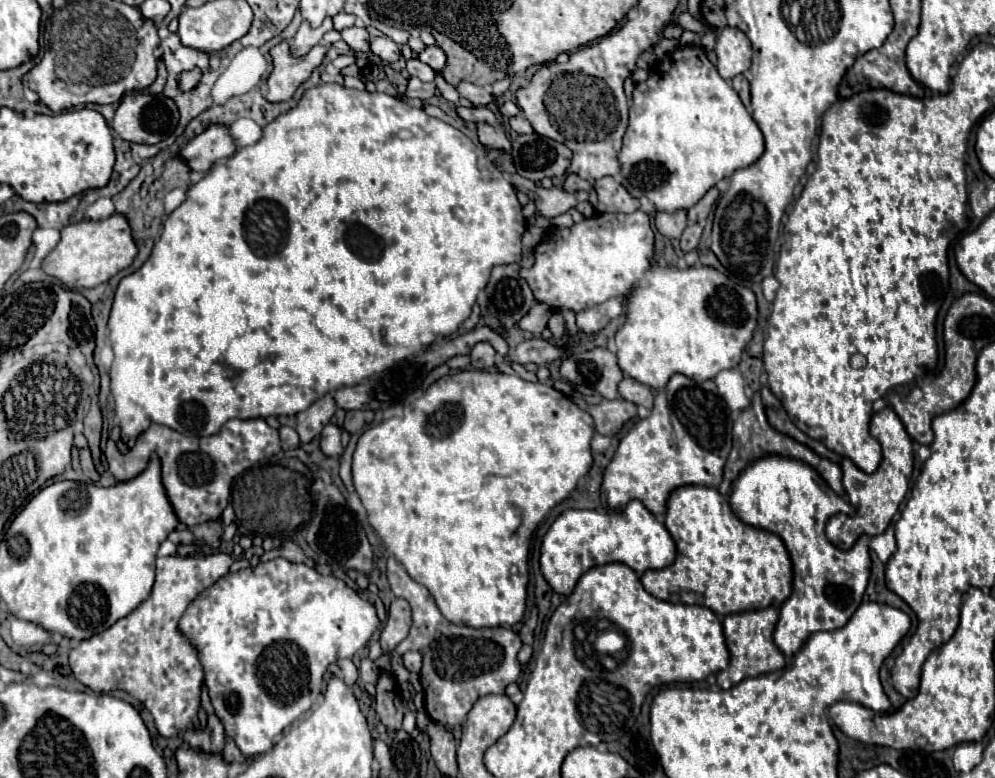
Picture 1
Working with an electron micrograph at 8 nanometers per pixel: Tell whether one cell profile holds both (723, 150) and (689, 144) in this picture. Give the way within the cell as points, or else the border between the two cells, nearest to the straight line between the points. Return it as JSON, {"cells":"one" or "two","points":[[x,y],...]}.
{"cells":"one","points":[[706,141]]}

